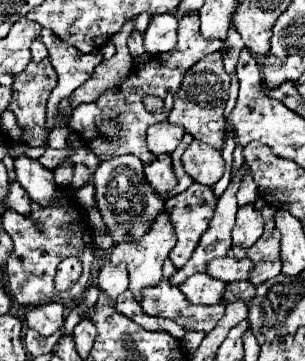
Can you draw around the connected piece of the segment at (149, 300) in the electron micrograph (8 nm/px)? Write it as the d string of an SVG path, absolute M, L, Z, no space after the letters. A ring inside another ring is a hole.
M166 277L150 289L142 289L140 307L146 315L152 317L168 317L182 325L186 331L202 331L210 333L216 321L220 321L224 313L224 305L192 305L182 297L182 291Z

